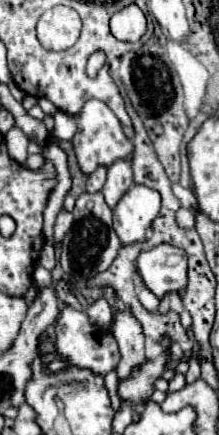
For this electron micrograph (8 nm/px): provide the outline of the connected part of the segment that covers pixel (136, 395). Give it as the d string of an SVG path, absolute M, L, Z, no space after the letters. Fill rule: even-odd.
M167 335L161 337L161 355L155 359L147 359L143 365L133 367L131 375L127 379L119 379L117 395L121 401L127 401L131 405L143 405L151 399L155 391L155 381L161 379L163 371L167 369L167 363L171 359L171 339Z

